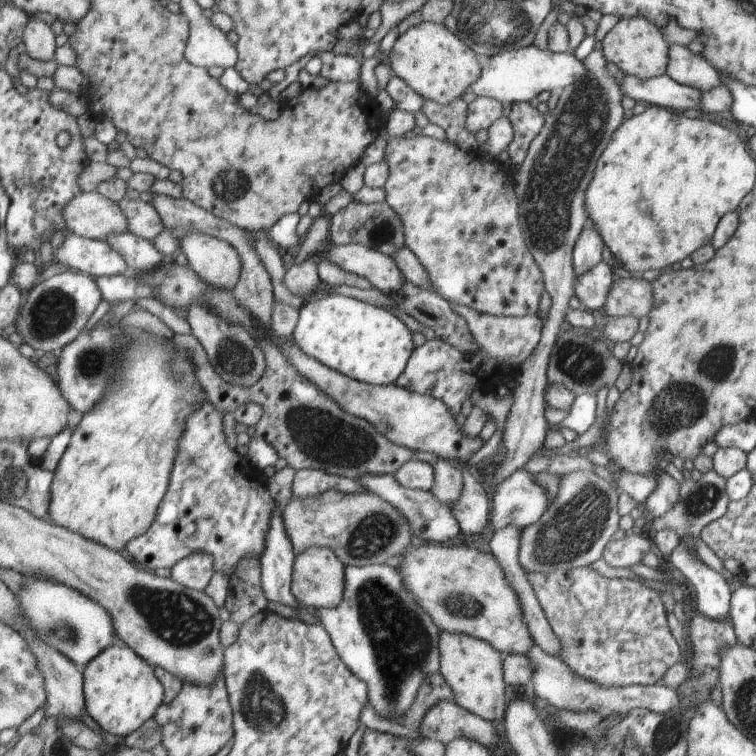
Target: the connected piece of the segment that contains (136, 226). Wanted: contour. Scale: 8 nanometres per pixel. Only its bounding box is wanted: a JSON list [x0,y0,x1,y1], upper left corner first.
[120,195,167,240]

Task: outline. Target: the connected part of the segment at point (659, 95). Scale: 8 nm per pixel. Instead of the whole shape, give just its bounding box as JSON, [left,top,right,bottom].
[619,74,700,113]

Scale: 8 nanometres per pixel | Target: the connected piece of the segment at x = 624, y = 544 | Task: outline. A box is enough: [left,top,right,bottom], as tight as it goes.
[602,535,653,568]

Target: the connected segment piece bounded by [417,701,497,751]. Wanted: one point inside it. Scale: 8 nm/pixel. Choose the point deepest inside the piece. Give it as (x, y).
(445, 721)

